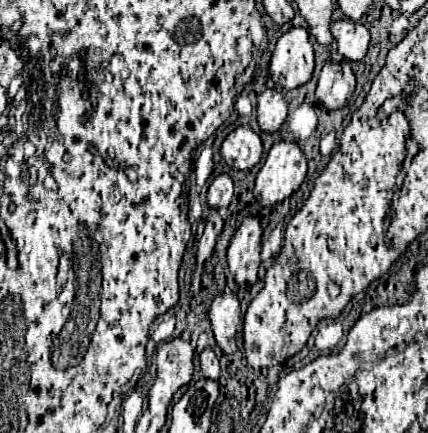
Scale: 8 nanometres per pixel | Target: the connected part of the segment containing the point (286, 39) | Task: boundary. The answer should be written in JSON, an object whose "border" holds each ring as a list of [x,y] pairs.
{"border":[[[291,28],[277,40],[269,62],[269,72],[273,82],[285,90],[293,90],[311,80],[313,46],[305,28]]]}

